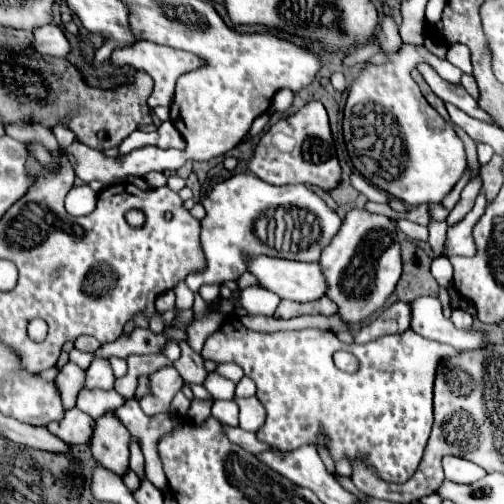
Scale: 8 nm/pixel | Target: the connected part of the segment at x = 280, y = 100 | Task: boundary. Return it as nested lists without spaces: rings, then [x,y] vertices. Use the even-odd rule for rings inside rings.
[[[287,88],[279,90],[279,92],[273,96],[273,106],[275,106],[277,112],[285,112],[285,110],[289,110],[291,102],[293,102],[293,92],[287,90]]]

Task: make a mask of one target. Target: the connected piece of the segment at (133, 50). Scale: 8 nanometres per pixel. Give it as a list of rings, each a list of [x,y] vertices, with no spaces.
[[[137,42],[135,46],[129,46],[129,48],[117,48],[113,54],[111,54],[111,64],[113,66],[131,66],[135,70],[143,70],[147,72],[155,86],[153,86],[153,92],[151,92],[148,98],[148,105],[151,108],[157,106],[170,106],[173,100],[175,85],[177,78],[189,70],[195,70],[199,66],[203,66],[203,60],[191,52],[183,52],[183,50],[175,50],[175,48],[167,48],[167,46],[159,46],[159,44],[153,44],[153,42]]]

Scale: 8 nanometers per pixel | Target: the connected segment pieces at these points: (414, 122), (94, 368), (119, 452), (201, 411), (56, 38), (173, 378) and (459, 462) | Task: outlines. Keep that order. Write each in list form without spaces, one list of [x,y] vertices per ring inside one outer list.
[[[403,44],[387,62],[367,66],[349,88],[343,110],[343,138],[353,166],[375,186],[409,206],[441,202],[467,168],[463,142],[423,98],[411,78],[411,68],[428,62],[444,80],[460,84],[463,72],[447,60],[433,56],[425,46]]]
[[[93,360],[93,364],[85,370],[83,388],[87,388],[87,390],[95,390],[95,388],[111,390],[113,382],[115,382],[115,376],[113,376],[109,360]]]
[[[107,412],[95,422],[89,444],[93,458],[113,474],[125,476],[129,470],[129,444],[133,442],[129,430],[115,418],[113,412]]]
[[[193,400],[189,412],[187,412],[187,420],[191,420],[193,424],[201,424],[211,416],[211,402],[203,402],[203,400]]]
[[[41,26],[39,30],[33,30],[33,50],[35,54],[43,54],[43,56],[67,56],[71,46],[63,36],[61,28]]]
[[[161,368],[151,374],[151,392],[139,400],[141,409],[147,416],[169,412],[173,396],[181,390],[183,380],[175,368]]]
[[[455,456],[443,458],[443,472],[445,472],[447,480],[459,482],[459,484],[473,484],[487,474],[481,466],[469,462],[465,458],[455,458]]]

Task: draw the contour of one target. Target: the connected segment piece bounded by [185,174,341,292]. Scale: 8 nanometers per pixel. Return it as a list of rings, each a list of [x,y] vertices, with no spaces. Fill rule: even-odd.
[[[235,174],[229,180],[217,184],[201,204],[205,208],[205,218],[201,220],[201,250],[205,254],[205,268],[195,272],[195,274],[189,274],[185,278],[187,286],[193,292],[197,292],[199,286],[209,284],[209,282],[223,284],[227,280],[237,280],[241,276],[241,270],[247,268],[247,260],[261,256],[261,254],[300,262],[317,262],[321,250],[327,246],[327,242],[331,242],[331,238],[337,234],[337,230],[341,226],[341,218],[337,216],[337,212],[333,212],[307,186],[303,186],[303,184],[273,186],[273,184],[267,184],[253,174]],[[279,206],[297,206],[297,208],[307,208],[309,212],[313,212],[317,216],[317,220],[321,222],[321,230],[323,230],[321,240],[311,244],[307,250],[289,250],[286,252],[277,251],[261,242],[255,236],[253,224],[259,218],[259,214],[263,214],[269,208],[279,208]]]

